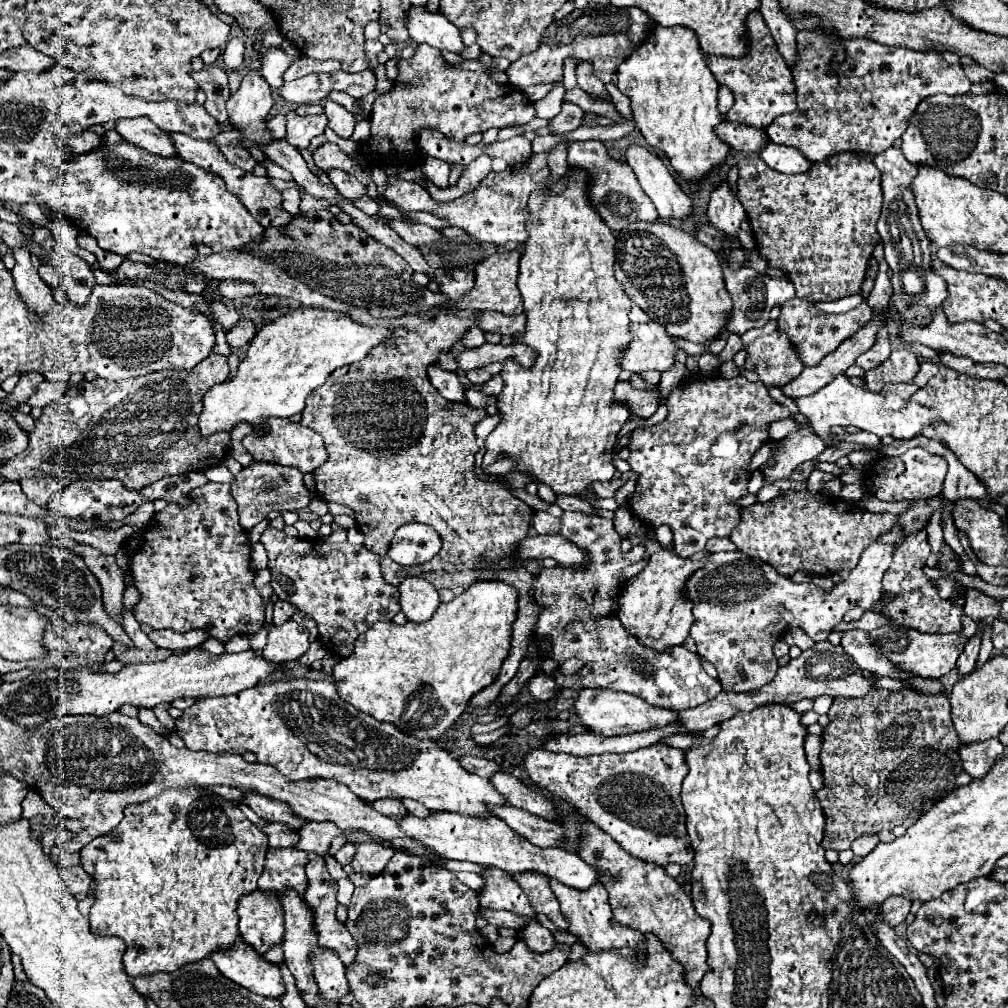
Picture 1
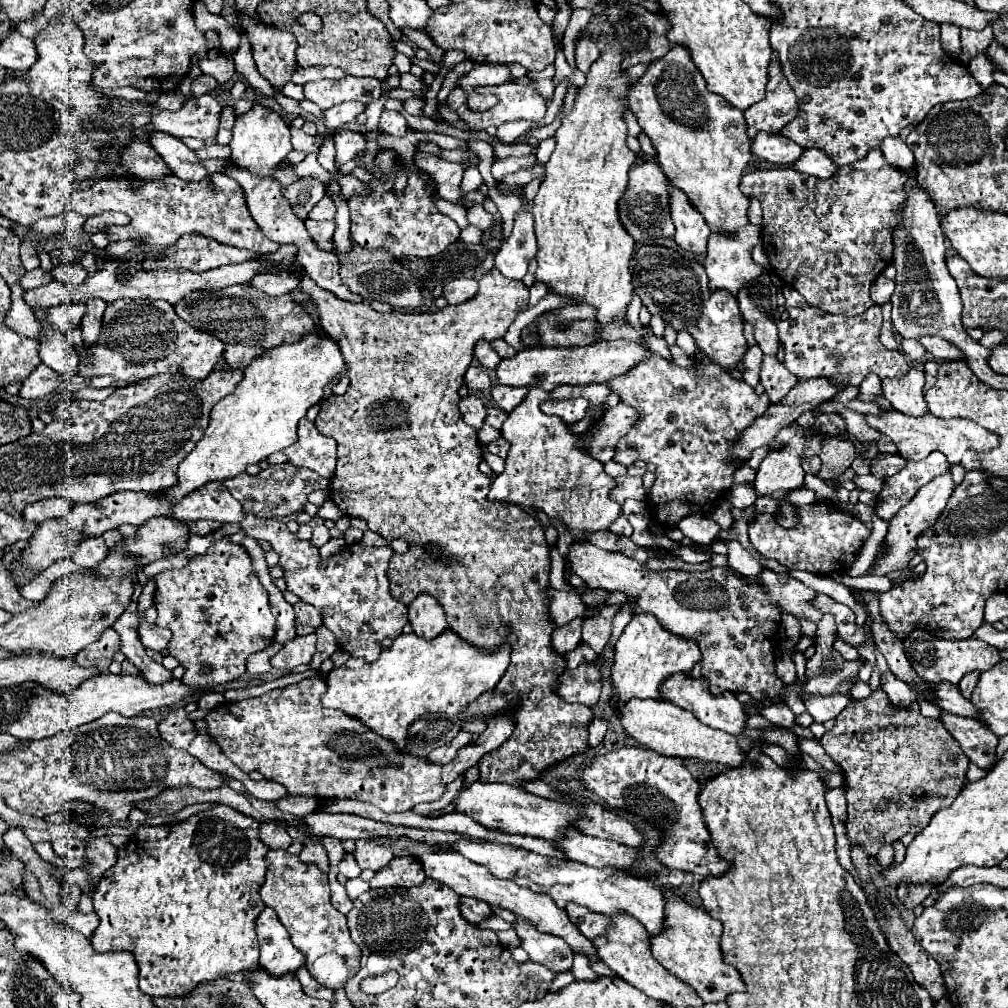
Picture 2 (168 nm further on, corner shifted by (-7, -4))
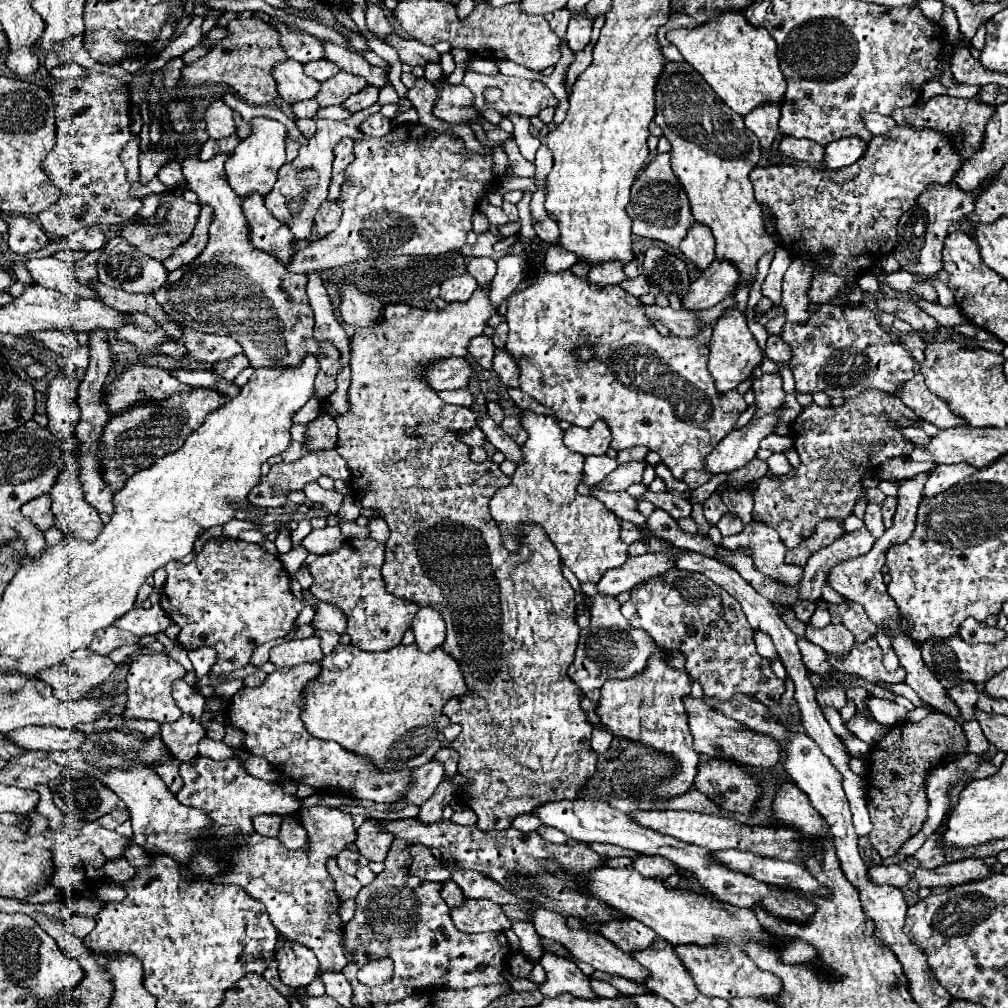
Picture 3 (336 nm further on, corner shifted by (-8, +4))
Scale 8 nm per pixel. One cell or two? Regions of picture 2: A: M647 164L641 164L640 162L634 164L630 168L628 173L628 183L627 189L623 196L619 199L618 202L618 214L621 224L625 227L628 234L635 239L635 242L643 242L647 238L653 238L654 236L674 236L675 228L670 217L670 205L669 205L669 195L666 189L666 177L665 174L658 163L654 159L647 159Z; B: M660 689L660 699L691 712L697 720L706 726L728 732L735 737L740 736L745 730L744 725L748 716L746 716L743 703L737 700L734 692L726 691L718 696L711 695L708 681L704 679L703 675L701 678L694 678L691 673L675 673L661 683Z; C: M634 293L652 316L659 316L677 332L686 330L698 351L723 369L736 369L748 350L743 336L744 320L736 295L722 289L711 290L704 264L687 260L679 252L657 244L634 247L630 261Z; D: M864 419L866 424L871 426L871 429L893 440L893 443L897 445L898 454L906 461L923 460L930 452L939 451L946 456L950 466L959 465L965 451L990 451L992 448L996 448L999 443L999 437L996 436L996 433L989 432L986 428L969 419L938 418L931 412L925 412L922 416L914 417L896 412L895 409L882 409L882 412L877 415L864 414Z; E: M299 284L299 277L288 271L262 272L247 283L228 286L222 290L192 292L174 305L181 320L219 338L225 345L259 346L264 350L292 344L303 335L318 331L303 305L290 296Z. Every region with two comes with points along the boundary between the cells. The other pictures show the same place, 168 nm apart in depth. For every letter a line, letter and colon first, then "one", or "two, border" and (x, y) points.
A: one
B: one
C: one
D: one
E: two, border (246, 284), (269, 296), (281, 295), (283, 293), (289, 294)

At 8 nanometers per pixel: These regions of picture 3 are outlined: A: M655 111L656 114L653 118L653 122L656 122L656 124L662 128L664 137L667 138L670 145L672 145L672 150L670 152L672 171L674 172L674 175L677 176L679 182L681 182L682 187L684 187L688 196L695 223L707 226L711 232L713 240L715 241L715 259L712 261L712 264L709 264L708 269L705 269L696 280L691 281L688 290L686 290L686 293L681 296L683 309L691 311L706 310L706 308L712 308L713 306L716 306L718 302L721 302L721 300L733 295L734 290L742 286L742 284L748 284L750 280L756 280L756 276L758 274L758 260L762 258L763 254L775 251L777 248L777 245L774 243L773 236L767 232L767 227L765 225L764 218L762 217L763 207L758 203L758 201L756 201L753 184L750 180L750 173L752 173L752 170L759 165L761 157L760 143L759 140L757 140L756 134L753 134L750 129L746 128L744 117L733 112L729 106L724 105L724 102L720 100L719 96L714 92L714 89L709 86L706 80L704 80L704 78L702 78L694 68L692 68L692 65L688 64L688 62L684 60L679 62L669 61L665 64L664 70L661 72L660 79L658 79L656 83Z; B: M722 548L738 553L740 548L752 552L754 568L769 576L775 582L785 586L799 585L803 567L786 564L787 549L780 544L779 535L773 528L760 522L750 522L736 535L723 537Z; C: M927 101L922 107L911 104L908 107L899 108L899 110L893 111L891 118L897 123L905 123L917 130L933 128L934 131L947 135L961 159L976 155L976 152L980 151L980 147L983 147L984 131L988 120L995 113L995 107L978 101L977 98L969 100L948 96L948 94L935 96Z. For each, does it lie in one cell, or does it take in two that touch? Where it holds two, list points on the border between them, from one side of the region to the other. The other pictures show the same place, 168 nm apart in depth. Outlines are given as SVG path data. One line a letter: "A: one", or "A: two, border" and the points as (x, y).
A: two, border (715, 259), (729, 261), (735, 266), (739, 274), (736, 288)
B: one
C: one

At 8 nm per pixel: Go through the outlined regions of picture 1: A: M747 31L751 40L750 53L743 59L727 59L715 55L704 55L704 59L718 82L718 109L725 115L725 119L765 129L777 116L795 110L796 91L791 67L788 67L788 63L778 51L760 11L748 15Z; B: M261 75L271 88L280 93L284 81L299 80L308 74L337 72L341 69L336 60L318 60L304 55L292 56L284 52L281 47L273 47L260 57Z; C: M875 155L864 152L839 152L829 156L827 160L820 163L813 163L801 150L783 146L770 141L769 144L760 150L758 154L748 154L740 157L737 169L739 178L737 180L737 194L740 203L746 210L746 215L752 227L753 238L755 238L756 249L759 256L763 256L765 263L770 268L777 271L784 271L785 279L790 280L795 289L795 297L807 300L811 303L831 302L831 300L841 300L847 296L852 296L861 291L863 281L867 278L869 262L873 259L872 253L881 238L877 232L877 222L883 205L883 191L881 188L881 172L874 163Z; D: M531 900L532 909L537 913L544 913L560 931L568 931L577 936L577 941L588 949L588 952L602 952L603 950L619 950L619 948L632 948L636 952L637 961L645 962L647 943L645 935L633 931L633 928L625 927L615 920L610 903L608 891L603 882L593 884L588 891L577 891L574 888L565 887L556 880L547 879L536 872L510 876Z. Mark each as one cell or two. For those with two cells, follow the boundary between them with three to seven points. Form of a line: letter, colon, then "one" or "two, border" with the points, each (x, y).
A: two, border (719, 85), (725, 85), (732, 92), (734, 98), (725, 115)
B: two, border (297, 56), (283, 72), (282, 78), (284, 80)
C: two, border (757, 154), (772, 168), (786, 174), (805, 172), (813, 163)
D: two, border (550, 879), (550, 887), (568, 924), (568, 930)

